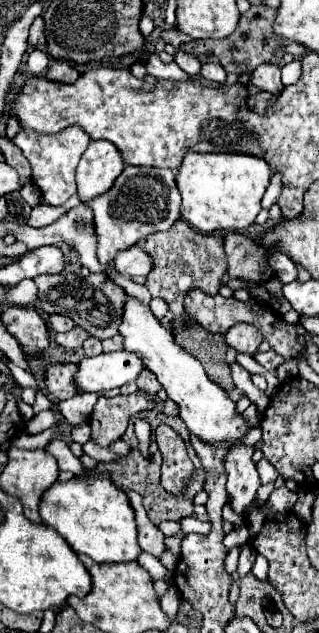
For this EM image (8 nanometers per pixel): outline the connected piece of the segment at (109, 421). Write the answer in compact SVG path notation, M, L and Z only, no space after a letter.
M134 392L130 396L116 396L116 398L98 398L92 416L92 440L100 446L108 446L114 440L120 440L128 418L132 418L138 410L162 410L162 400L150 398L146 392Z

